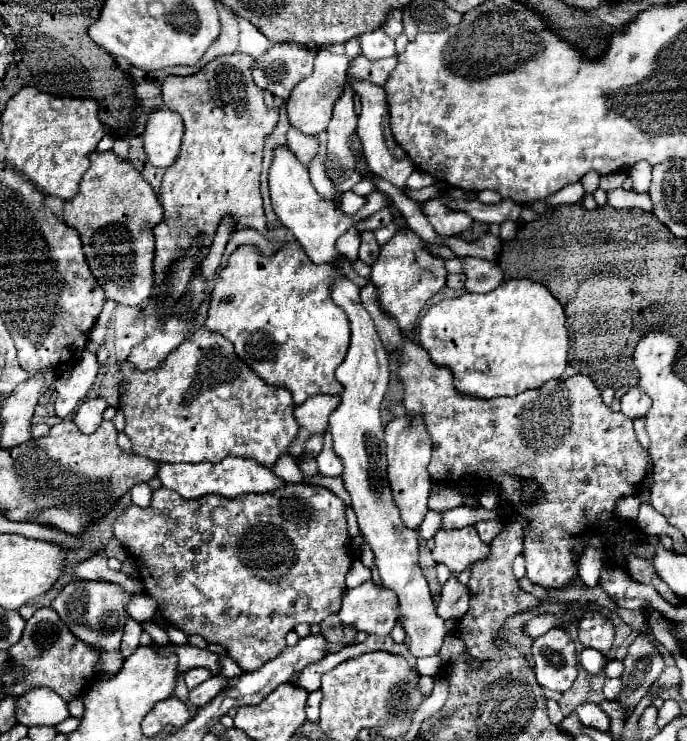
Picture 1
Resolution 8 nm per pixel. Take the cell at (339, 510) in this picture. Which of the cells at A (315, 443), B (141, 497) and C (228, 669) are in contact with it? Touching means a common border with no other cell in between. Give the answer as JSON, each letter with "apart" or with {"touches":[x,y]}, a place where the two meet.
{"A":"apart","B":{"touches":[147,506]},"C":{"touches":[237,663]}}

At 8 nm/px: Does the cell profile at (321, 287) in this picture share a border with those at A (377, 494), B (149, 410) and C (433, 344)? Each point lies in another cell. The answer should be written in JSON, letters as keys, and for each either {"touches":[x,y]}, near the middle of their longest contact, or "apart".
{"A":{"touches":[348,332]},"B":{"touches":[249,366]},"C":"apart"}

